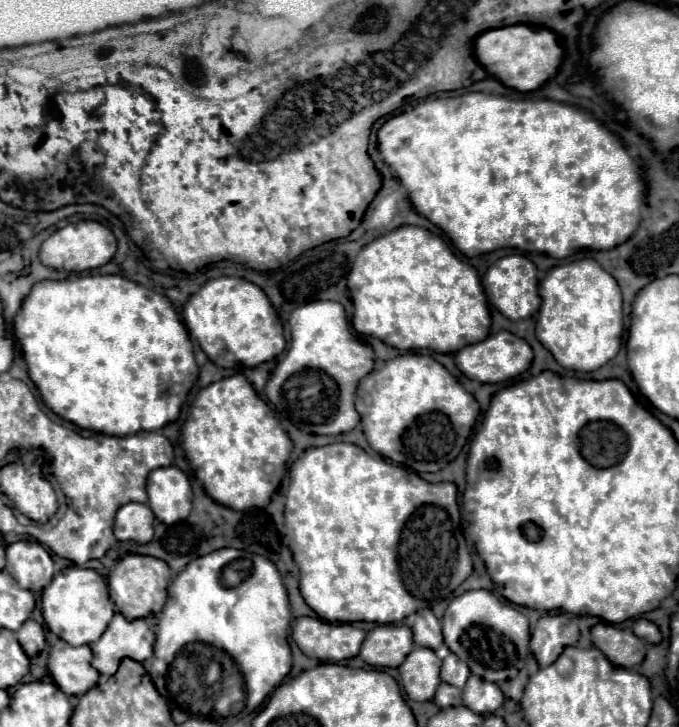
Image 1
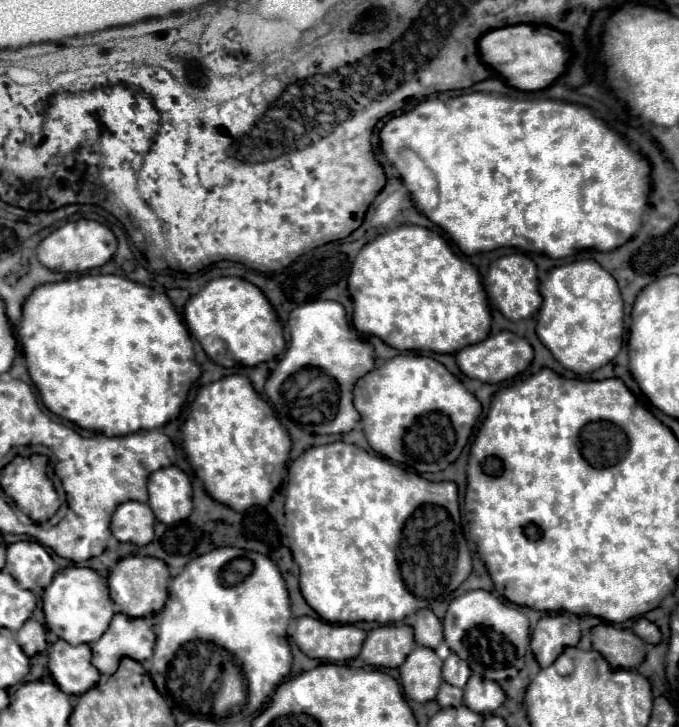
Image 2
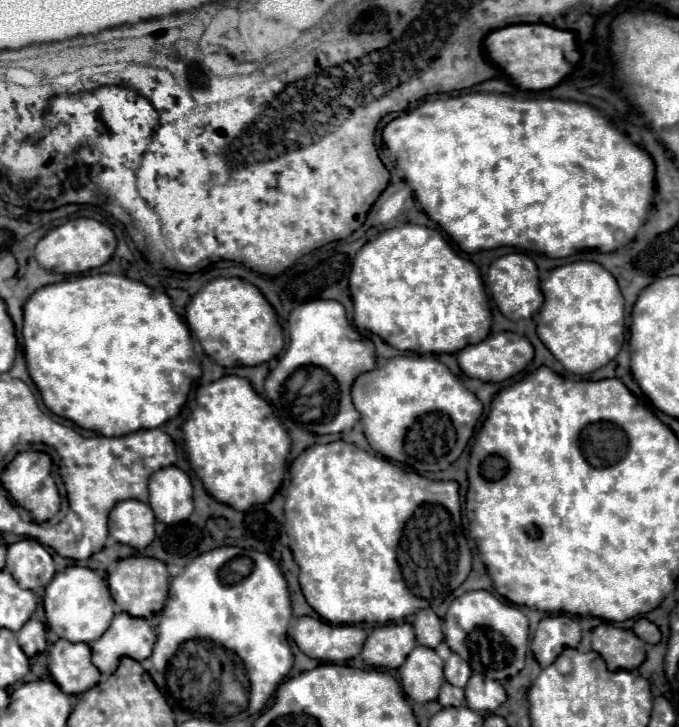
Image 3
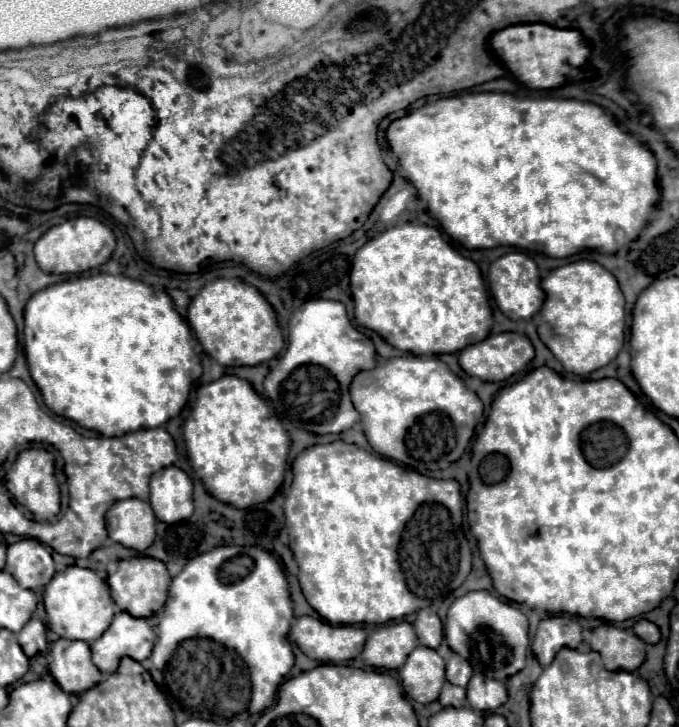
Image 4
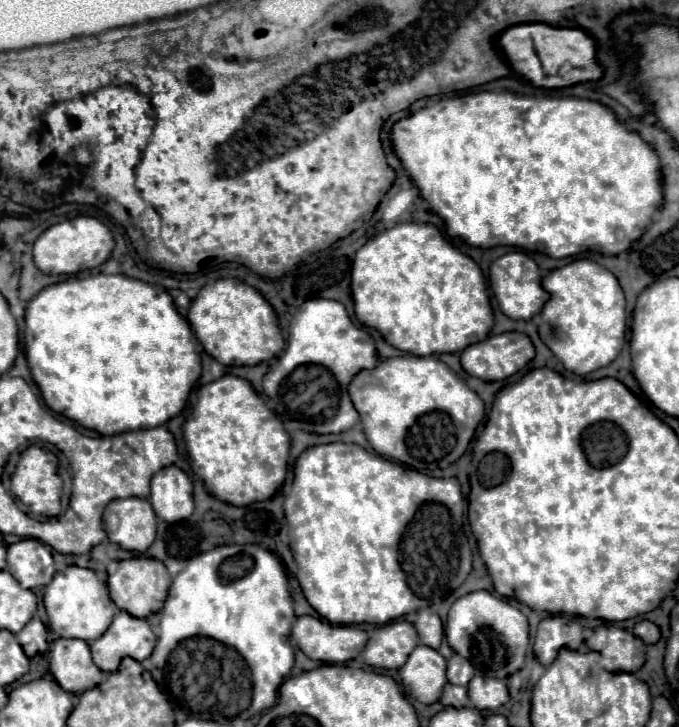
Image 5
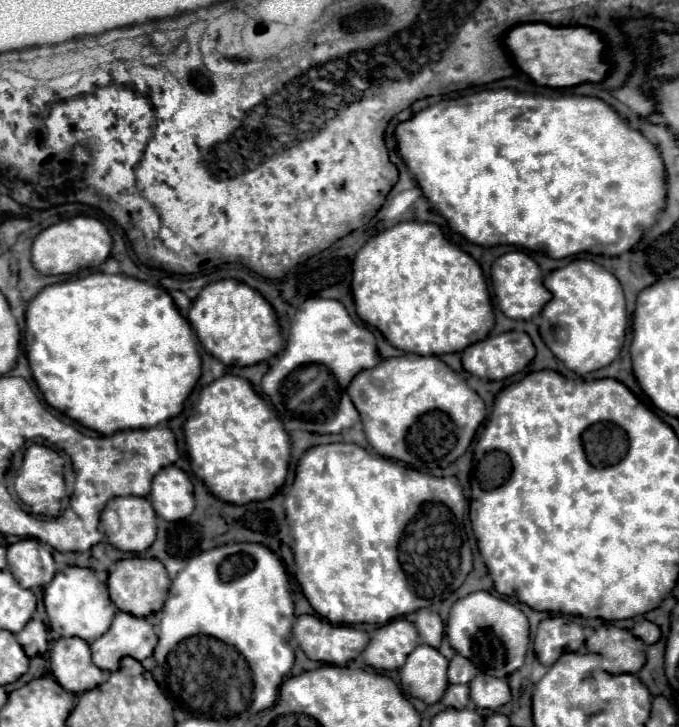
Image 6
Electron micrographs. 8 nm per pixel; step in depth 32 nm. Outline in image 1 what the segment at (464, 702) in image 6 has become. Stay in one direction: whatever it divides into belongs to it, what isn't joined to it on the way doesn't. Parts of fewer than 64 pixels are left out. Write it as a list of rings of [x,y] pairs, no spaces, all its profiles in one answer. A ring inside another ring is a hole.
[[[440,684],[436,696],[434,696],[434,702],[436,706],[440,708],[448,708],[448,706],[460,706],[462,704],[462,690],[456,688],[456,686],[450,686],[450,684]]]

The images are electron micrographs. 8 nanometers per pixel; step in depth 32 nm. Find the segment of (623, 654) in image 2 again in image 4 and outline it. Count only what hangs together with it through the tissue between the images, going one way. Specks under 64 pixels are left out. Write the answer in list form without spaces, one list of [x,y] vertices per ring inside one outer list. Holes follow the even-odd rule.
[[[602,624],[592,630],[590,648],[600,654],[606,670],[634,672],[642,666],[646,656],[646,644],[632,632],[616,626]]]

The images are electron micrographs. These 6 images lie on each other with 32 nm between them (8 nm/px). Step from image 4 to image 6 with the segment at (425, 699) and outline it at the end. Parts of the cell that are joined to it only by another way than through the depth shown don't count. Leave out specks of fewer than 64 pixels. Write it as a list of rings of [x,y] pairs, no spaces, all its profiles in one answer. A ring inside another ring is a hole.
[[[420,644],[414,648],[400,670],[400,682],[406,694],[420,698],[426,704],[436,704],[442,700],[448,688],[448,660],[432,646]]]

